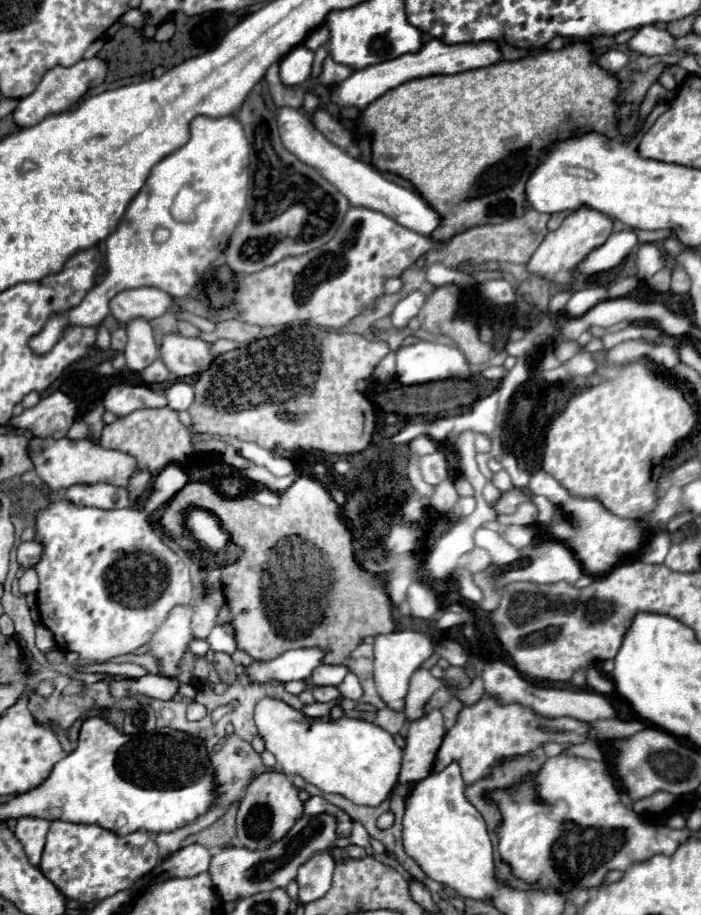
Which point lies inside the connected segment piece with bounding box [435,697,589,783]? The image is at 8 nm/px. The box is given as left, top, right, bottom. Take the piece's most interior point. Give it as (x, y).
(484, 734)

